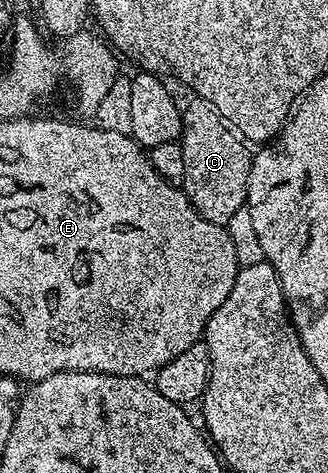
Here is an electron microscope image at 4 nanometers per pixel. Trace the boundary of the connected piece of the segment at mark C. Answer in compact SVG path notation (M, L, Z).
M191 97L182 112L181 142L185 153L185 173L181 180L181 189L203 219L225 225L231 215L247 202L252 148L241 132L221 113L221 109L217 109L217 105Z

